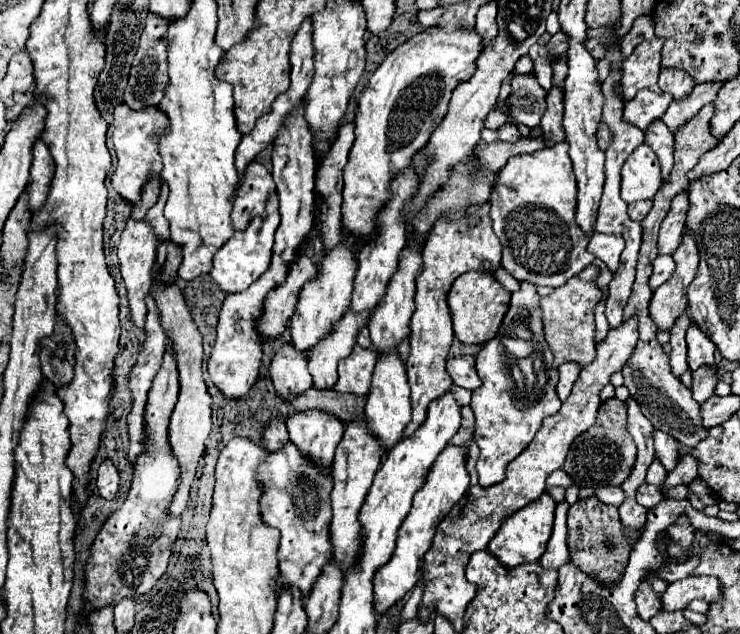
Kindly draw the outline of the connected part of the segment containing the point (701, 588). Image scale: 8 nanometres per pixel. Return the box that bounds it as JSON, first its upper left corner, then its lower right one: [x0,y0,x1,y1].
[663,576,721,610]

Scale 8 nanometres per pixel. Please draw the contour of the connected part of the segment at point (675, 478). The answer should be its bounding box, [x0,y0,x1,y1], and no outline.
[665,454,697,486]

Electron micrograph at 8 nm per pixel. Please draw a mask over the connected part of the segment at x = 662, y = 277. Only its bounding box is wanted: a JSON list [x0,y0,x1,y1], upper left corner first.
[649,256,675,290]

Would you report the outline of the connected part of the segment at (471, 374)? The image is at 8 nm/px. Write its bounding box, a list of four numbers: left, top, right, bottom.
[447,356,481,390]

